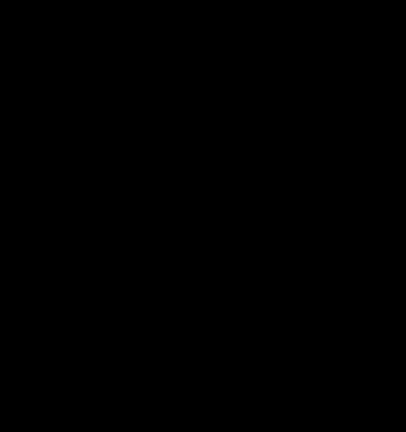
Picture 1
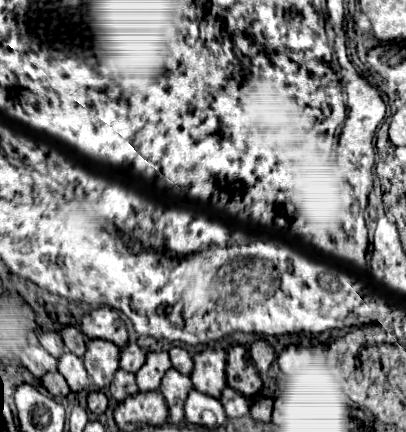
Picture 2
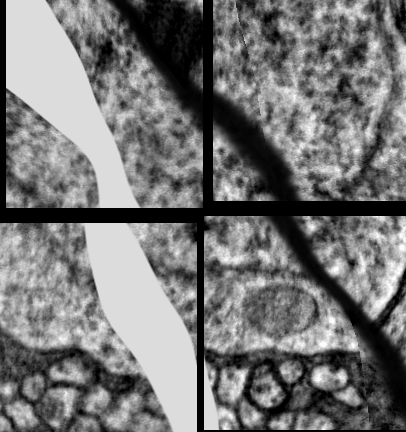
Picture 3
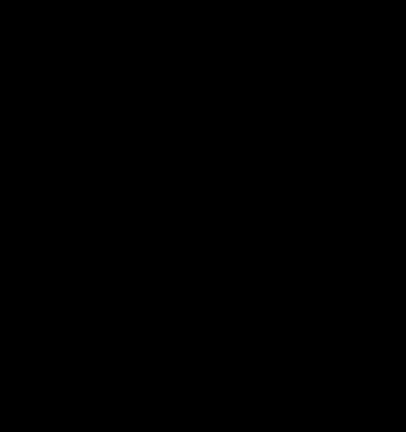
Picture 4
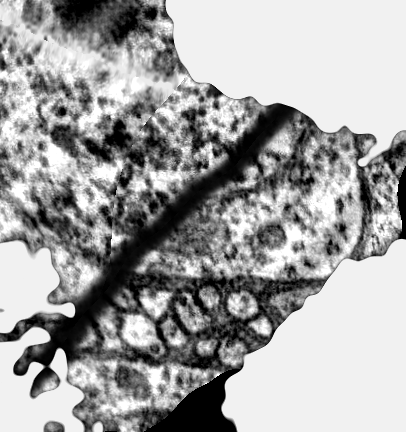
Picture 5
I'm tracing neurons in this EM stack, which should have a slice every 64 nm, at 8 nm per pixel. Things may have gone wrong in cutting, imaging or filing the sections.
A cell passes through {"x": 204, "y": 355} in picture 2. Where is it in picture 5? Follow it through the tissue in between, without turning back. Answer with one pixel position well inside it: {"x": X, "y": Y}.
{"x": 154, "y": 302}

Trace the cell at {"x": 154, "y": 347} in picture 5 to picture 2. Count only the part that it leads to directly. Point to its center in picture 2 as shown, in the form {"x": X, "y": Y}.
{"x": 197, "y": 402}

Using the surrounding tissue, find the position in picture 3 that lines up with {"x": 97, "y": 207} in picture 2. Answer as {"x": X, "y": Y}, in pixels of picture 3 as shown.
{"x": 78, "y": 258}

